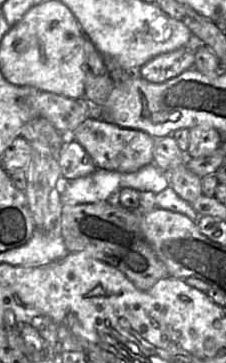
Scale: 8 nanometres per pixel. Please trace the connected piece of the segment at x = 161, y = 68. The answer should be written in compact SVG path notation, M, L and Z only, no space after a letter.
M192 34L184 46L152 58L138 69L137 74L151 83L163 83L194 68L195 54L203 45L203 41Z

